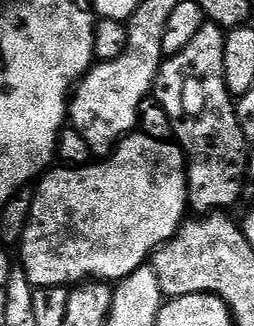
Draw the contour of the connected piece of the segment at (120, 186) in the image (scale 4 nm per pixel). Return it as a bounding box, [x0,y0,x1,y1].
[18,131,188,289]

